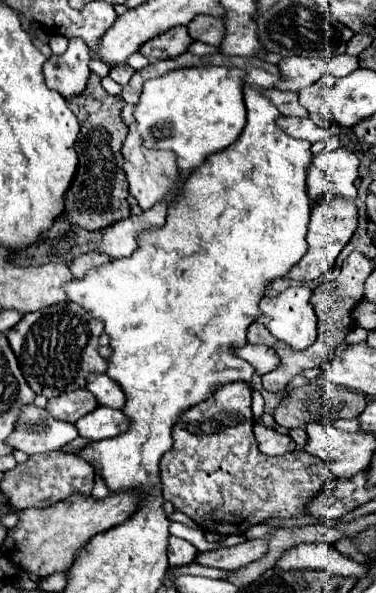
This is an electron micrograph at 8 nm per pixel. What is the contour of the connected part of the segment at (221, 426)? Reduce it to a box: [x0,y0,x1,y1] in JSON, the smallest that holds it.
[160,382,334,534]

